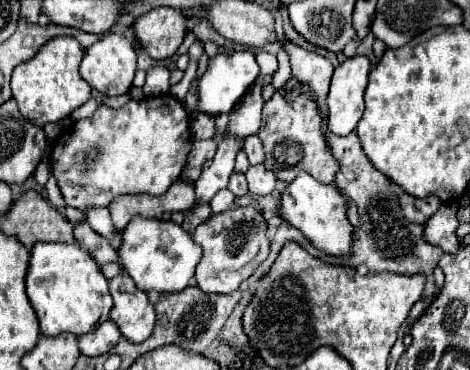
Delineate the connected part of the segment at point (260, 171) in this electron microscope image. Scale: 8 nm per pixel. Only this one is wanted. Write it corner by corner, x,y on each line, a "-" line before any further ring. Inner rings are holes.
262,163
260,165
252,165
246,171
246,179
248,179
248,189
254,195
268,195
274,189
274,173
270,173

